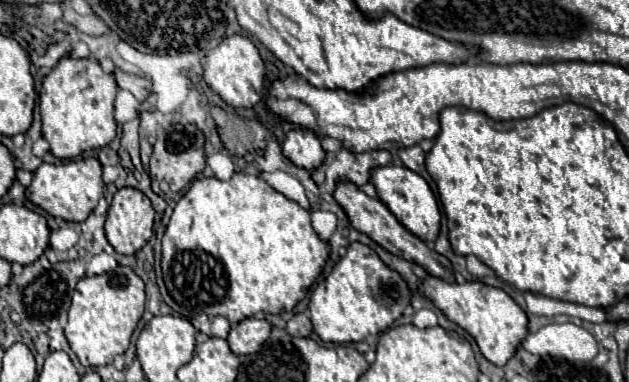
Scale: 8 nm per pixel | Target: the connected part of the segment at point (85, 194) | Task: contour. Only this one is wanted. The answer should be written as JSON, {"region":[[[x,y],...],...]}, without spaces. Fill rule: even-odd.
{"region":[[[80,158],[80,162],[64,162],[64,164],[42,164],[32,178],[32,184],[26,188],[26,198],[52,214],[54,218],[62,218],[68,222],[84,222],[90,212],[96,208],[100,196],[104,194],[102,180],[102,164],[92,158]]]}

